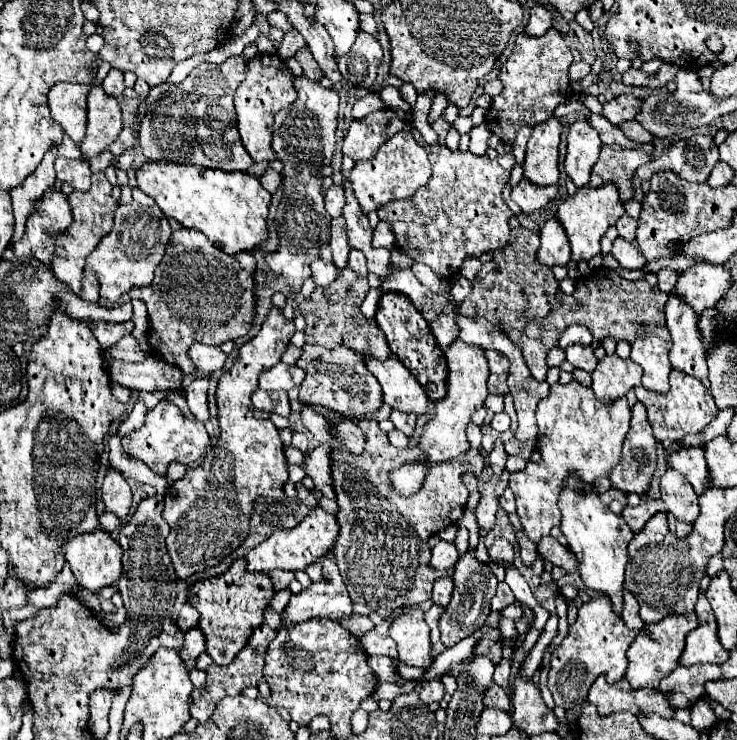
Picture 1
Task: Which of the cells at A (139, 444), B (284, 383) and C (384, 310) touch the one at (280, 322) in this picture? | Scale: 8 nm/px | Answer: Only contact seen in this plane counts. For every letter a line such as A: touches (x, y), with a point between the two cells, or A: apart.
A: touches (202, 456)
B: touches (264, 371)
C: apart

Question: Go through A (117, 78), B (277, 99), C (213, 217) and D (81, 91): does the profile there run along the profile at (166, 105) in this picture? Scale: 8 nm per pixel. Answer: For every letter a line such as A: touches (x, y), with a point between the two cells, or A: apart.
A: apart
B: touches (236, 115)
C: touches (196, 165)
D: apart

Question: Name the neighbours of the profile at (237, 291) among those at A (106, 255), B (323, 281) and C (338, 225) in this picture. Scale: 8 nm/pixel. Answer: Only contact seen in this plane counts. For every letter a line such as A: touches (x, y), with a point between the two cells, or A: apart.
A: touches (156, 267)
B: apart
C: apart

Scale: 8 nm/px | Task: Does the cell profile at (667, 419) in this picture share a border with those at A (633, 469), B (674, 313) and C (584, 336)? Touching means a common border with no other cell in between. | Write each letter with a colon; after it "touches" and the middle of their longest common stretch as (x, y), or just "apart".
A: touches (647, 420)
B: touches (686, 373)
C: apart

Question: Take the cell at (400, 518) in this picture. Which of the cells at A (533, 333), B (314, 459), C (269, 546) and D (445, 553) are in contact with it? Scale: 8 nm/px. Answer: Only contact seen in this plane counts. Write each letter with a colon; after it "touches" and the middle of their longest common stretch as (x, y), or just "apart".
A: apart
B: touches (330, 472)
C: touches (337, 532)
D: touches (433, 566)

